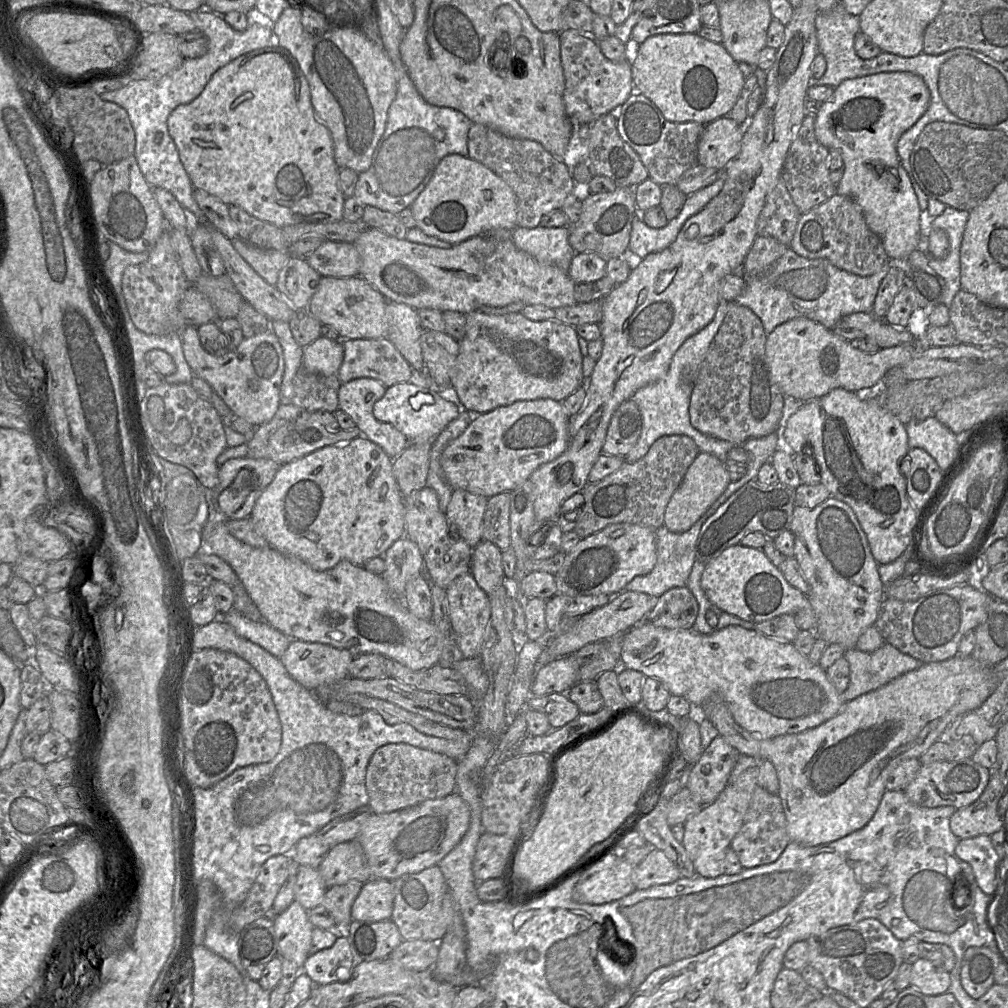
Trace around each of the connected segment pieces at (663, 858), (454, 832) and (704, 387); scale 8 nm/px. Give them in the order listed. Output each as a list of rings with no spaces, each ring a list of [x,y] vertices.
[[[653,849],[632,872],[632,881],[637,890],[670,884],[682,878],[678,867],[659,849]]]
[[[454,792],[439,799],[428,799],[415,806],[390,813],[371,813],[363,823],[357,840],[362,846],[371,879],[393,881],[402,875],[417,873],[431,866],[437,865],[456,845],[467,832],[471,820],[468,804]]]
[[[735,301],[729,302],[728,310],[724,317],[724,320],[720,328],[718,329],[718,332],[716,333],[713,341],[711,342],[710,347],[700,365],[698,378],[691,395],[689,414],[691,425],[695,429],[708,436],[732,442],[736,446],[743,445],[749,439],[764,437],[776,432],[778,429],[781,429],[781,425],[784,423],[784,405],[786,396],[782,393],[780,388],[772,379],[765,354],[766,339],[767,334],[765,333],[763,324],[760,318],[754,312],[745,306],[737,304]]]

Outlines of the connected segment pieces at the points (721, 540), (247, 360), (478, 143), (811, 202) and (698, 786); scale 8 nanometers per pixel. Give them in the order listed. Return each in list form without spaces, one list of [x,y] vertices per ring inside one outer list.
[[[749,481],[734,492],[702,525],[695,546],[695,560],[707,564],[725,549],[740,543],[749,533],[759,532],[768,539],[788,531],[793,518],[795,489],[777,482],[764,485]]]
[[[186,326],[181,332],[182,350],[186,362],[193,372],[206,381],[235,417],[244,419],[253,426],[269,422],[278,411],[281,403],[281,386],[285,360],[282,346],[271,331],[244,338],[235,350],[225,355],[214,356],[202,347],[197,328]]]
[[[473,123],[467,146],[468,157],[492,170],[512,188],[517,201],[517,227],[539,226],[545,214],[561,210],[572,195],[576,182],[567,165],[537,141],[508,137],[483,124]]]
[[[815,115],[805,116],[799,131],[787,153],[781,178],[794,202],[802,214],[822,204],[836,194],[836,187],[829,178],[829,149],[823,146],[815,135]]]
[[[719,735],[704,749],[700,759],[690,765],[684,787],[690,790],[703,807],[711,805],[728,785],[740,755],[738,750]]]

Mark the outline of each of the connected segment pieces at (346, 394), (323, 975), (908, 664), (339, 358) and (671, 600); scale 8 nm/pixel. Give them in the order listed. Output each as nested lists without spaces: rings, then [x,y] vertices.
[[[359,378],[341,384],[338,394],[338,410],[342,410],[352,418],[361,435],[380,446],[390,458],[395,459],[410,442],[392,424],[378,421],[373,415],[373,406],[384,396],[386,389],[387,387],[383,383],[372,378]]]
[[[338,929],[335,943],[330,948],[309,955],[301,971],[316,985],[327,985],[339,981],[347,982],[353,968],[354,958],[346,929]]]
[[[887,642],[873,652],[857,648],[845,650],[843,657],[850,668],[849,684],[842,693],[845,702],[877,690],[923,665],[920,660],[902,653]]]
[[[321,335],[304,348],[303,367],[315,374],[324,376],[338,375],[343,359],[342,342]]]
[[[685,586],[672,588],[658,598],[655,607],[641,623],[655,627],[673,629],[692,629],[698,615],[696,598]]]

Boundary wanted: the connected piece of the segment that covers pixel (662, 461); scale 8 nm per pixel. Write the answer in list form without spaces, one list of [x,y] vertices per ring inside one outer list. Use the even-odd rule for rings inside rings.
[[[667,435],[658,438],[638,461],[625,462],[599,482],[587,483],[581,491],[585,499],[584,506],[573,531],[582,540],[612,524],[660,528],[664,525],[668,502],[699,453],[697,444],[689,436]]]

